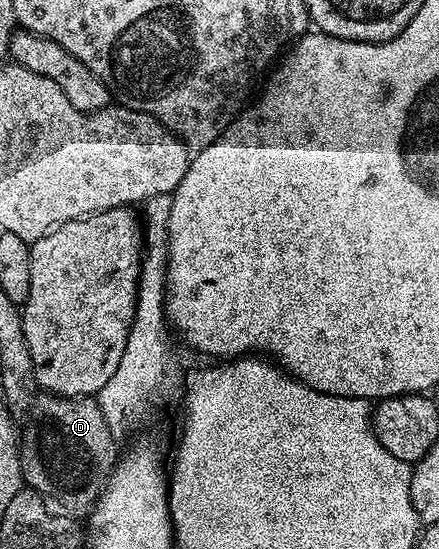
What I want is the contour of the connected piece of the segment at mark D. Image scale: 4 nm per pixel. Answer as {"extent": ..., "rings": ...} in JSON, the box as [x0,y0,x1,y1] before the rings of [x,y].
{"extent":[19,392,119,515],"rings":[[[41,392],[23,425],[19,449],[24,485],[44,494],[70,515],[88,515],[119,457],[118,439],[107,428],[101,406],[93,398],[74,400]]]}

